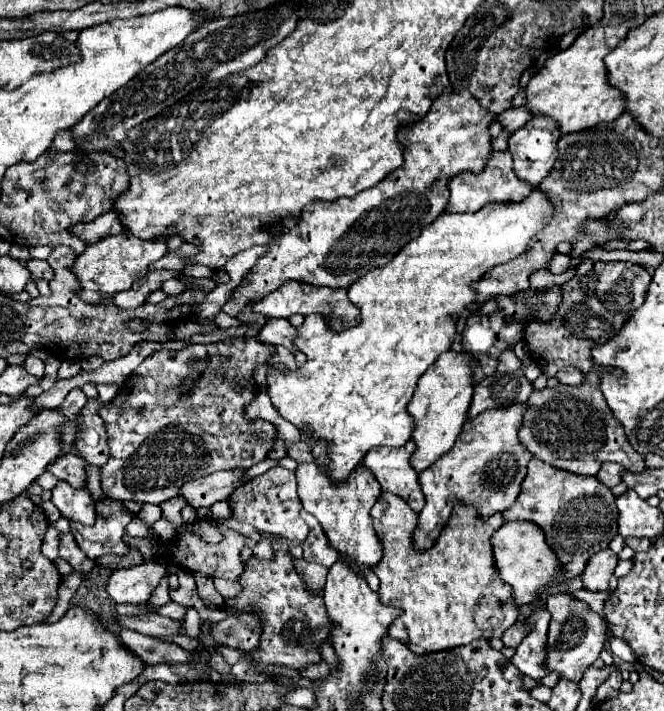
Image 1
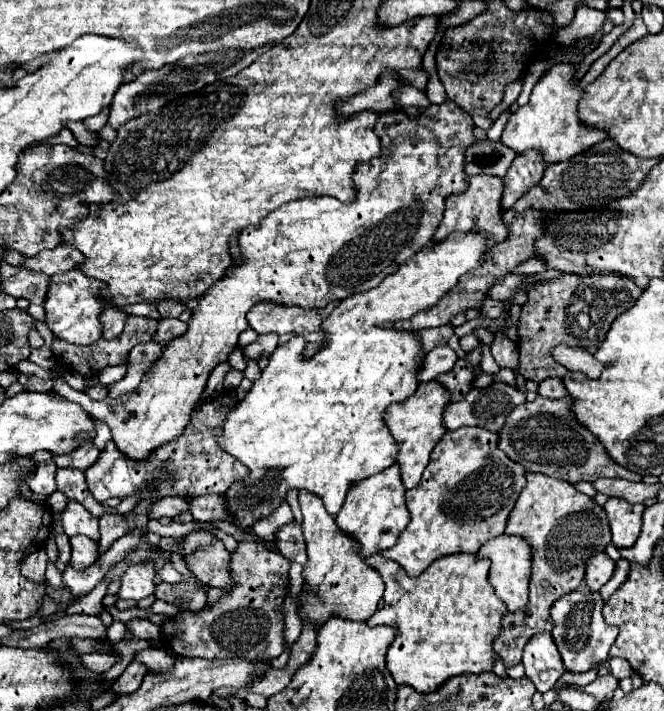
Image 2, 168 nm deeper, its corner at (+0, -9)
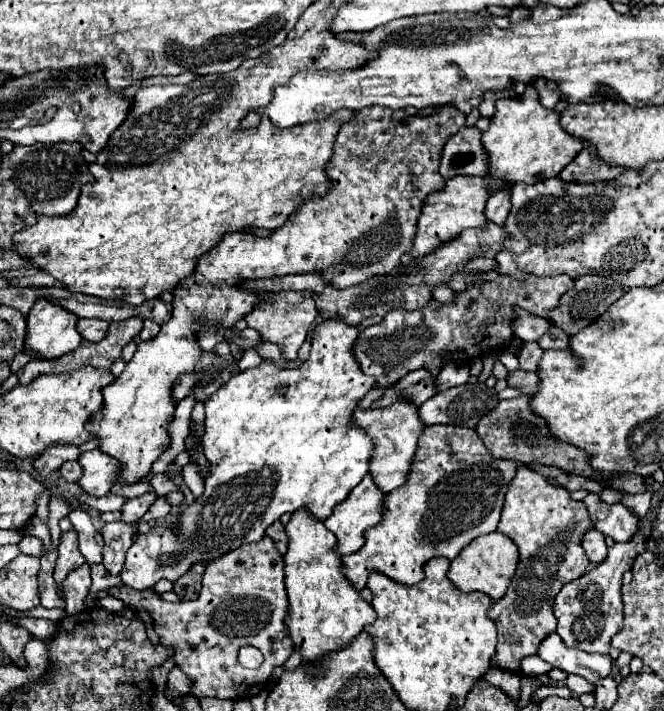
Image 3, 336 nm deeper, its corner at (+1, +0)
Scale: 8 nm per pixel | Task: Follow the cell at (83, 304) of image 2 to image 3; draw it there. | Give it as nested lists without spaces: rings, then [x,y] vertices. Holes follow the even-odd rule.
[[[41,297],[27,315],[25,349],[39,353],[41,357],[61,357],[73,351],[83,341],[77,331],[79,317],[57,303]]]

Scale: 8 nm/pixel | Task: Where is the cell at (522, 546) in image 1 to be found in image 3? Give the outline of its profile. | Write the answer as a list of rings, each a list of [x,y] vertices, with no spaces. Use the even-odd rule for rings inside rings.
[[[493,531],[489,535],[481,535],[481,539],[473,539],[457,559],[451,561],[447,577],[463,591],[481,591],[491,595],[493,601],[501,599],[511,585],[511,579],[519,565],[519,549],[517,545],[501,531]]]

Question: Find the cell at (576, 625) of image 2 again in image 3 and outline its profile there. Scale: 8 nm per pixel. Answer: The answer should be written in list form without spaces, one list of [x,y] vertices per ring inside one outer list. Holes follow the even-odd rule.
[[[639,529],[629,541],[615,543],[609,549],[609,557],[605,563],[593,567],[579,579],[565,583],[565,587],[557,593],[553,603],[553,613],[557,617],[557,635],[563,639],[567,647],[577,647],[587,653],[609,653],[611,637],[623,627],[623,601],[621,601],[621,577],[631,569],[633,559],[645,551],[647,537]]]

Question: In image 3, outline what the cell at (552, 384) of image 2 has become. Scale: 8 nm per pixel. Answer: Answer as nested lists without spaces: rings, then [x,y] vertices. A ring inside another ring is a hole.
[[[521,369],[515,371],[515,373],[509,373],[507,383],[513,385],[513,387],[519,387],[525,395],[535,395],[541,387],[541,381],[539,381],[537,373],[525,373]]]

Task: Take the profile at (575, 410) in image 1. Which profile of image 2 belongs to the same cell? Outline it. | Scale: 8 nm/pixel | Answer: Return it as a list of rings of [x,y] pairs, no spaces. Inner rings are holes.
[[[536,396],[534,402],[526,402],[506,416],[506,424],[498,432],[498,448],[506,456],[524,466],[526,472],[536,472],[552,476],[566,482],[594,482],[596,478],[624,478],[630,482],[640,482],[642,476],[612,462],[604,446],[582,428],[570,414],[570,400],[550,400]]]

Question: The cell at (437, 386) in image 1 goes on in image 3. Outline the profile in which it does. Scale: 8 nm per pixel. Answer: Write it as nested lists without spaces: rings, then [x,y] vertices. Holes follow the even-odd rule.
[[[399,397],[389,407],[369,407],[369,409],[357,409],[355,419],[365,431],[369,431],[373,443],[375,443],[375,455],[371,463],[371,473],[375,477],[375,483],[383,487],[385,493],[391,493],[393,489],[401,487],[407,481],[407,475],[413,467],[413,459],[417,453],[419,437],[425,431],[425,423],[419,417],[419,407],[407,399]]]

